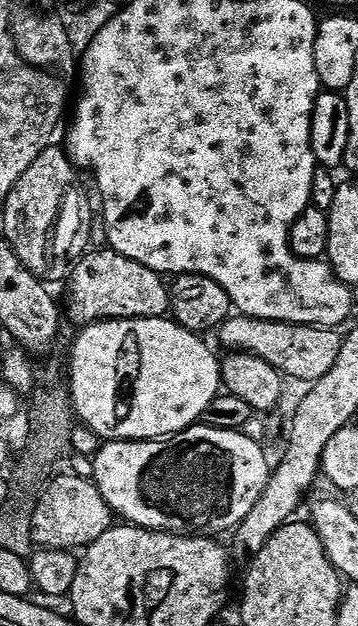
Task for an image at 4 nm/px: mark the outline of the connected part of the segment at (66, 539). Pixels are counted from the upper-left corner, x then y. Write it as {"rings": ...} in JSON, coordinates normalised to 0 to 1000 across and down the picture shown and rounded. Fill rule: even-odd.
{"rings":[[[142,760],[89,808],[84,829],[87,851],[98,872],[123,877],[237,879],[279,855],[318,843],[324,821],[302,810],[291,791],[263,776],[260,767],[240,762]]]}

